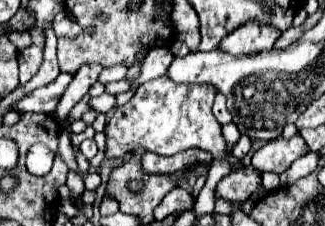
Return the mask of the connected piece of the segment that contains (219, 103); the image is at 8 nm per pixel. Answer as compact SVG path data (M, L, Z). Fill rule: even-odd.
M218 93L218 95L216 95L215 97L212 112L215 115L216 119L218 118L218 121L220 120L220 123L228 123L232 121L232 115L226 106L226 97L223 96L221 93Z

